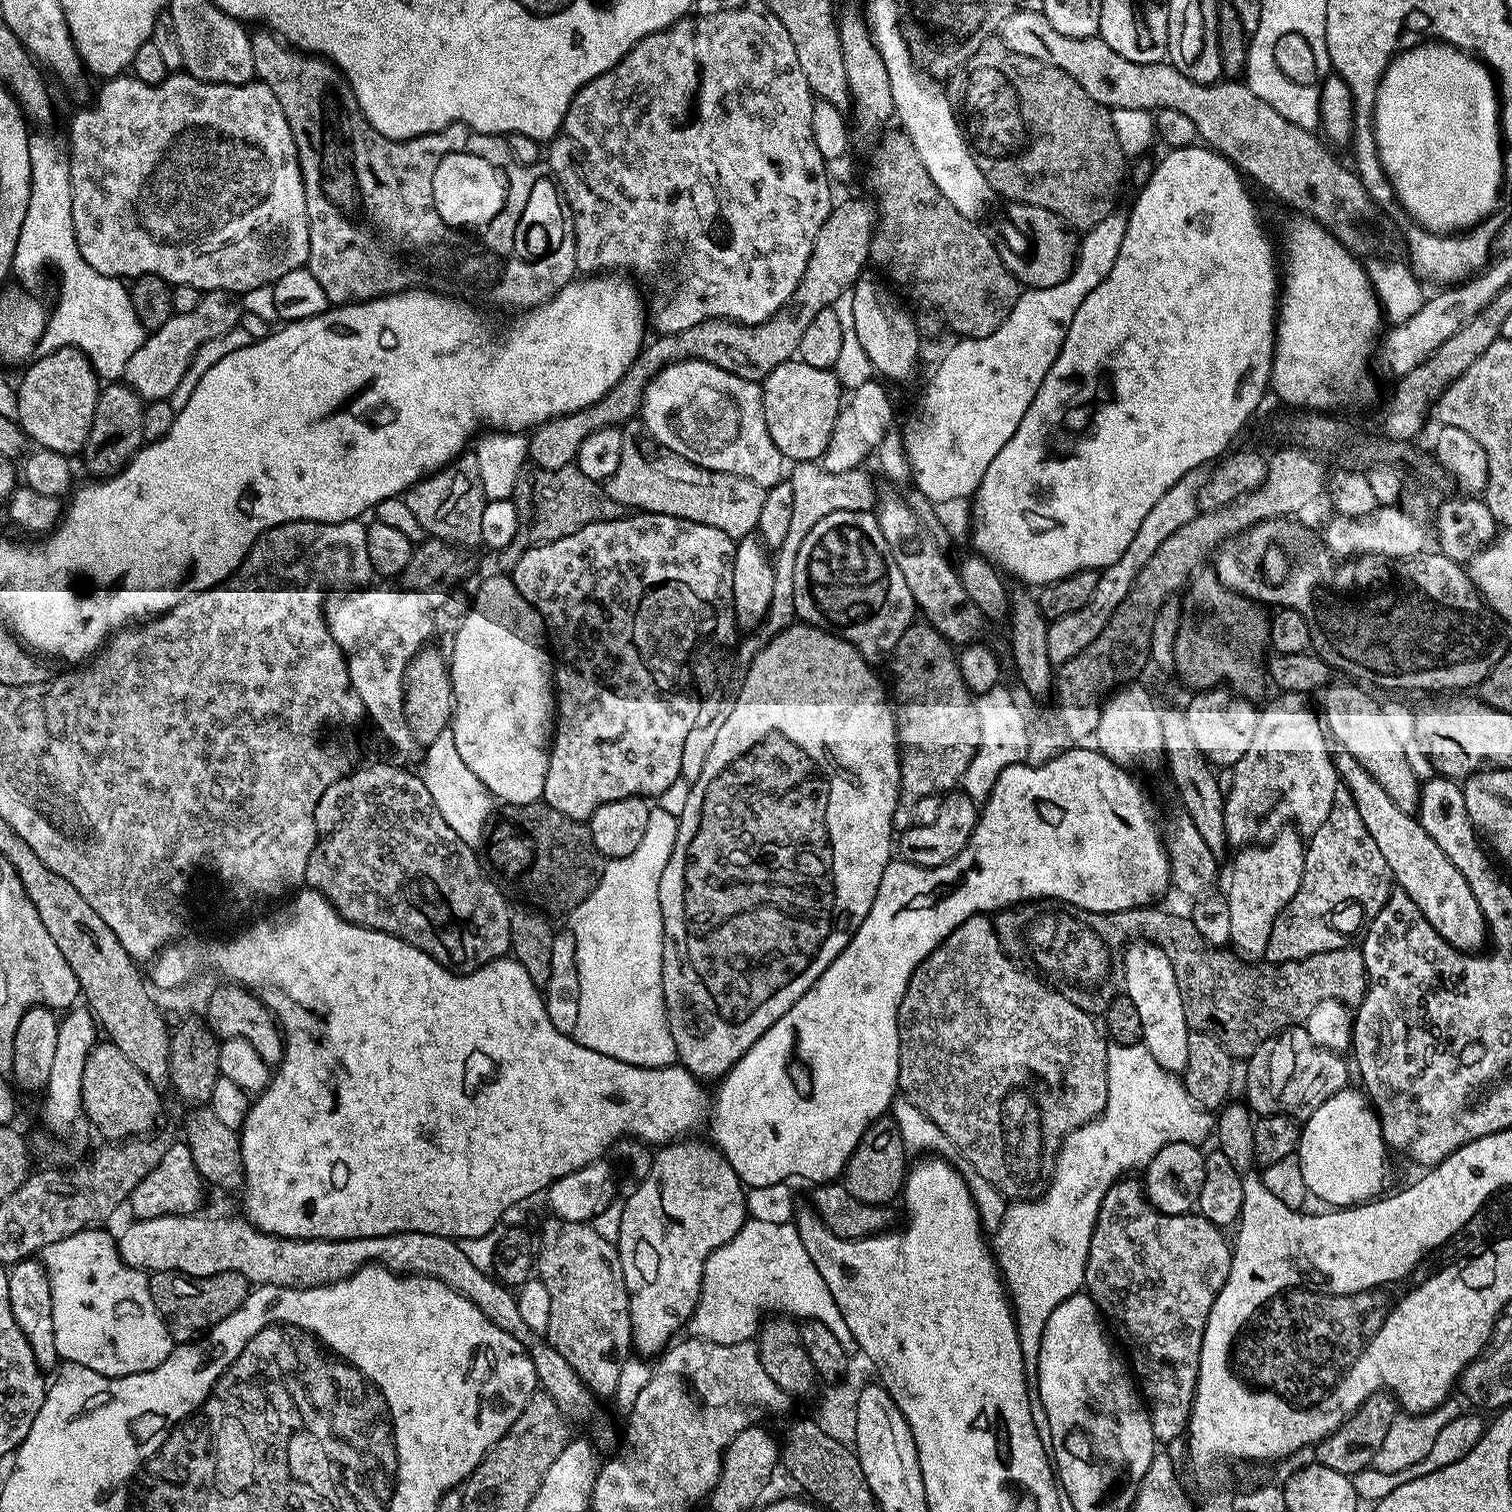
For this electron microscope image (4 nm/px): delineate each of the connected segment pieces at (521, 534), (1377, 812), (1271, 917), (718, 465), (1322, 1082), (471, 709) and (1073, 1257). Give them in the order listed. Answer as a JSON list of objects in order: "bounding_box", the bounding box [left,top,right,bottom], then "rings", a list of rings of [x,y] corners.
[{"bounding_box":[499,466,622,570],"rings":[[[574,466],[558,470],[537,471],[532,480],[532,500],[520,500],[518,507],[522,513],[523,523],[510,546],[499,553],[501,569],[510,570],[518,562],[518,558],[527,548],[535,548],[538,544],[549,544],[558,538],[566,538],[566,534],[574,534],[574,530],[582,530],[582,526],[615,520],[622,509],[618,502],[608,497],[608,493],[597,481],[586,478],[582,470]]]},{"bounding_box":[1334,750,1488,954],"rings":[[[1343,750],[1337,751],[1334,756],[1334,763],[1339,783],[1347,788],[1349,794],[1354,798],[1354,806],[1358,808],[1358,815],[1362,818],[1362,826],[1366,826],[1366,830],[1370,830],[1370,838],[1374,838],[1378,850],[1382,850],[1382,858],[1386,858],[1386,866],[1390,866],[1395,887],[1401,888],[1406,894],[1410,894],[1414,906],[1418,906],[1418,910],[1422,910],[1426,922],[1430,922],[1430,926],[1434,926],[1436,933],[1451,948],[1469,954],[1483,949],[1480,947],[1483,946],[1484,939],[1488,936],[1488,928],[1484,925],[1486,913],[1480,909],[1478,898],[1472,893],[1469,877],[1464,877],[1463,870],[1455,864],[1457,861],[1448,856],[1444,852],[1444,848],[1438,846],[1438,842],[1434,842],[1434,838],[1430,838],[1430,834],[1426,834],[1426,830],[1420,824],[1419,819],[1413,813],[1411,816],[1411,811],[1394,806],[1394,802],[1386,794],[1386,790],[1382,790],[1382,786],[1378,786],[1378,782],[1374,782],[1370,778],[1368,771],[1350,753]]]},{"bounding_box":[1226,830,1305,962],"rings":[[[1281,830],[1259,846],[1237,851],[1240,853],[1232,864],[1226,899],[1230,910],[1230,944],[1245,961],[1256,962],[1263,957],[1276,915],[1284,909],[1286,902],[1290,902],[1290,898],[1294,898],[1302,882],[1305,847],[1299,832]]]},{"bounding_box":[639,360,786,490],"rings":[[[676,360],[673,364],[666,364],[648,383],[639,415],[644,416],[649,434],[662,447],[668,448],[664,450],[700,468],[741,476],[766,490],[780,483],[785,475],[786,461],[778,446],[774,446],[770,430],[766,430],[764,394],[761,385],[755,380],[738,378],[705,360]]]},{"bounding_box":[1246,1026,1350,1118],"rings":[[[1289,1026],[1264,1040],[1252,1053],[1248,1064],[1248,1097],[1246,1103],[1257,1117],[1290,1116],[1307,1118],[1334,1094],[1349,1087],[1350,1064],[1339,1052],[1319,1048],[1310,1042],[1303,1026]]]},{"bounding_box":[450,575,554,806],"rings":[[[511,575],[492,576],[480,584],[480,589],[471,597],[470,607],[463,619],[459,621],[460,629],[452,640],[452,656],[450,652],[450,671],[452,674],[452,698],[454,701],[454,715],[450,727],[454,734],[454,743],[458,746],[458,754],[462,754],[462,762],[482,778],[485,786],[492,791],[497,801],[505,800],[508,806],[517,804],[537,803],[544,795],[546,784],[546,770],[548,769],[548,753],[550,741],[554,735],[554,656],[546,647],[545,641],[535,636],[532,632],[545,631],[544,619],[536,613],[536,607],[526,598],[522,598],[520,591],[514,586]]]},{"bounding_box":[990,1042,1214,1378],"rings":[[[1143,1042],[1130,1045],[1109,1043],[1106,1070],[1112,1074],[1116,1072],[1116,1068],[1124,1069],[1120,1072],[1120,1080],[1109,1079],[1106,1106],[1100,1115],[1089,1124],[1083,1124],[1081,1128],[1069,1132],[1068,1137],[1062,1141],[1060,1153],[1050,1169],[1052,1185],[1049,1186],[1048,1193],[1009,1203],[1001,1225],[990,1240],[996,1267],[1010,1293],[1010,1303],[1014,1309],[1014,1327],[1018,1330],[1022,1372],[1029,1378],[1038,1374],[1040,1347],[1046,1322],[1050,1322],[1050,1314],[1054,1314],[1054,1310],[1062,1306],[1066,1298],[1077,1295],[1084,1288],[1090,1238],[1094,1222],[1098,1218],[1098,1210],[1102,1206],[1102,1198],[1106,1198],[1106,1190],[1110,1190],[1110,1186],[1114,1186],[1117,1180],[1135,1173],[1132,1172],[1135,1168],[1143,1169],[1152,1161],[1154,1154],[1162,1150],[1162,1146],[1170,1146],[1170,1142],[1201,1142],[1208,1134],[1210,1136],[1214,1128],[1213,1117],[1193,1102],[1184,1088],[1183,1079],[1158,1066]]]}]

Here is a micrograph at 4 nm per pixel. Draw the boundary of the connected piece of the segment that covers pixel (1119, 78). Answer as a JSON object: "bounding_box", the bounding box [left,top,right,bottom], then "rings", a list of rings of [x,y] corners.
{"bounding_box":[998,10,1376,240],"rings":[[[1015,10],[999,28],[998,36],[1006,47],[1014,50],[1014,54],[1026,54],[1026,58],[1046,62],[1058,70],[1066,70],[1066,74],[1078,81],[1082,90],[1086,90],[1086,94],[1090,94],[1090,98],[1094,98],[1094,102],[1098,102],[1103,108],[1146,110],[1153,114],[1162,108],[1169,108],[1187,114],[1190,122],[1194,122],[1197,137],[1207,147],[1227,158],[1251,183],[1253,180],[1254,183],[1261,184],[1266,191],[1273,192],[1282,203],[1289,204],[1293,213],[1311,216],[1312,219],[1320,221],[1337,240],[1348,240],[1348,232],[1356,228],[1356,220],[1360,220],[1360,216],[1372,216],[1372,208],[1376,204],[1370,194],[1366,194],[1362,182],[1351,167],[1347,163],[1339,164],[1328,153],[1329,145],[1315,131],[1294,126],[1294,122],[1286,122],[1286,118],[1282,118],[1282,114],[1278,114],[1274,106],[1262,102],[1262,98],[1258,98],[1258,94],[1254,94],[1254,90],[1250,90],[1247,83],[1199,84],[1186,78],[1186,74],[1182,74],[1170,62],[1130,62],[1130,58],[1122,58],[1118,50],[1110,50],[1108,43],[1100,39],[1099,35],[1070,38],[1066,34],[1058,34],[1058,30],[1050,26],[1043,12]]]}

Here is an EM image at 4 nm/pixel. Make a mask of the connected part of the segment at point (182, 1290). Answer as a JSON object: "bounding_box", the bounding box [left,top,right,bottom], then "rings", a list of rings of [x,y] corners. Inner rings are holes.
{"bounding_box":[149,1272,250,1342],"rings":[[[154,1272],[149,1275],[150,1298],[166,1322],[173,1341],[192,1342],[203,1337],[222,1318],[230,1318],[246,1302],[250,1291],[242,1274],[223,1272],[213,1276],[183,1276],[181,1272]],[[201,1335],[201,1336],[200,1336]]]}

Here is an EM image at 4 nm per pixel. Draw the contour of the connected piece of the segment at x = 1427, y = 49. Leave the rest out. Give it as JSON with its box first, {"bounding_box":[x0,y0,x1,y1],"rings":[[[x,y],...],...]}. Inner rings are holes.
{"bounding_box":[1374,42,1506,234],"rings":[[[1427,42],[1417,48],[1405,47],[1392,57],[1388,69],[1378,86],[1378,98],[1374,106],[1374,138],[1378,146],[1378,158],[1382,162],[1382,170],[1392,187],[1395,203],[1401,204],[1412,215],[1411,219],[1428,232],[1441,234],[1459,234],[1471,230],[1481,222],[1489,219],[1488,215],[1496,208],[1496,199],[1500,196],[1500,183],[1504,180],[1506,169],[1504,166],[1504,150],[1500,135],[1500,97],[1498,84],[1487,64],[1481,62],[1475,55],[1469,54],[1462,48],[1455,48],[1452,44],[1443,42]]]}

